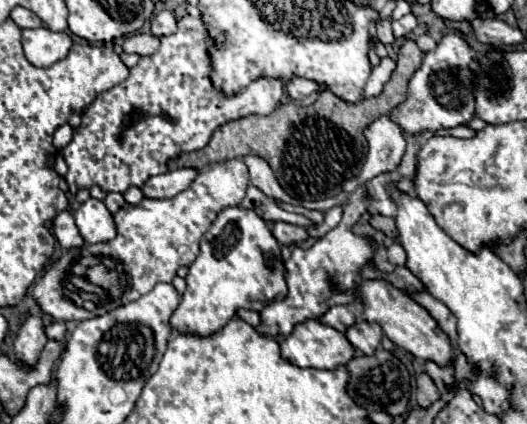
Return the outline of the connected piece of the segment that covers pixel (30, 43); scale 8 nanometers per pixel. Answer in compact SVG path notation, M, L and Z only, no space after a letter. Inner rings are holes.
M46 27L38 29L22 29L22 45L26 59L34 67L50 67L72 47L72 39L66 33L54 33Z

